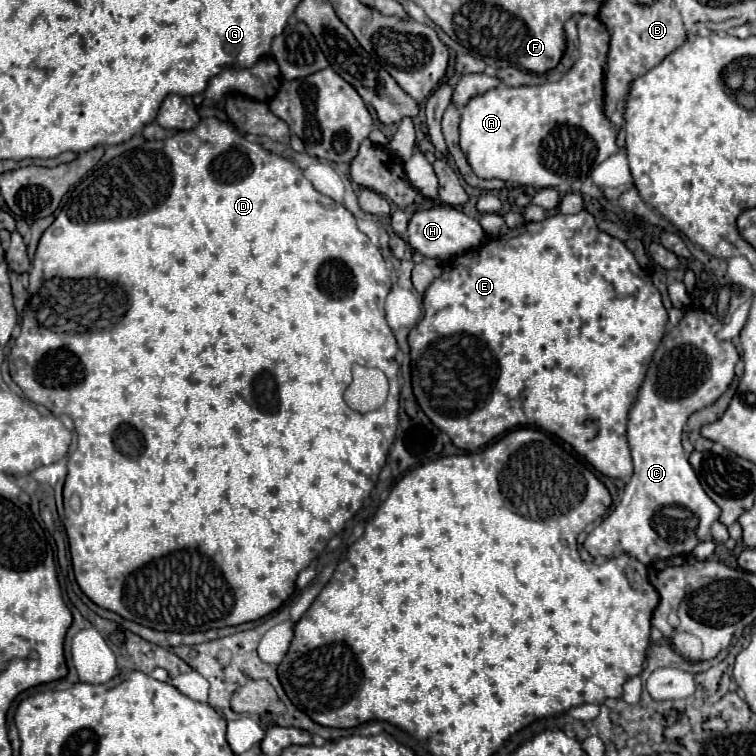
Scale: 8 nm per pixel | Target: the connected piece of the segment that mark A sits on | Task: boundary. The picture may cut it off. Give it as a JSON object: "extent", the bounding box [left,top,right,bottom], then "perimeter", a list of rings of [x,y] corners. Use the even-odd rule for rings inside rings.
{"extent":[461,15,619,189],"perimeter":[[[581,15],[579,27],[579,59],[577,63],[555,83],[507,87],[499,85],[483,95],[473,97],[461,113],[461,149],[467,155],[473,173],[481,179],[501,179],[519,185],[531,185],[537,189],[559,187],[585,179],[597,165],[619,151],[617,131],[605,115],[605,61],[609,53],[611,33],[591,15]]]}

